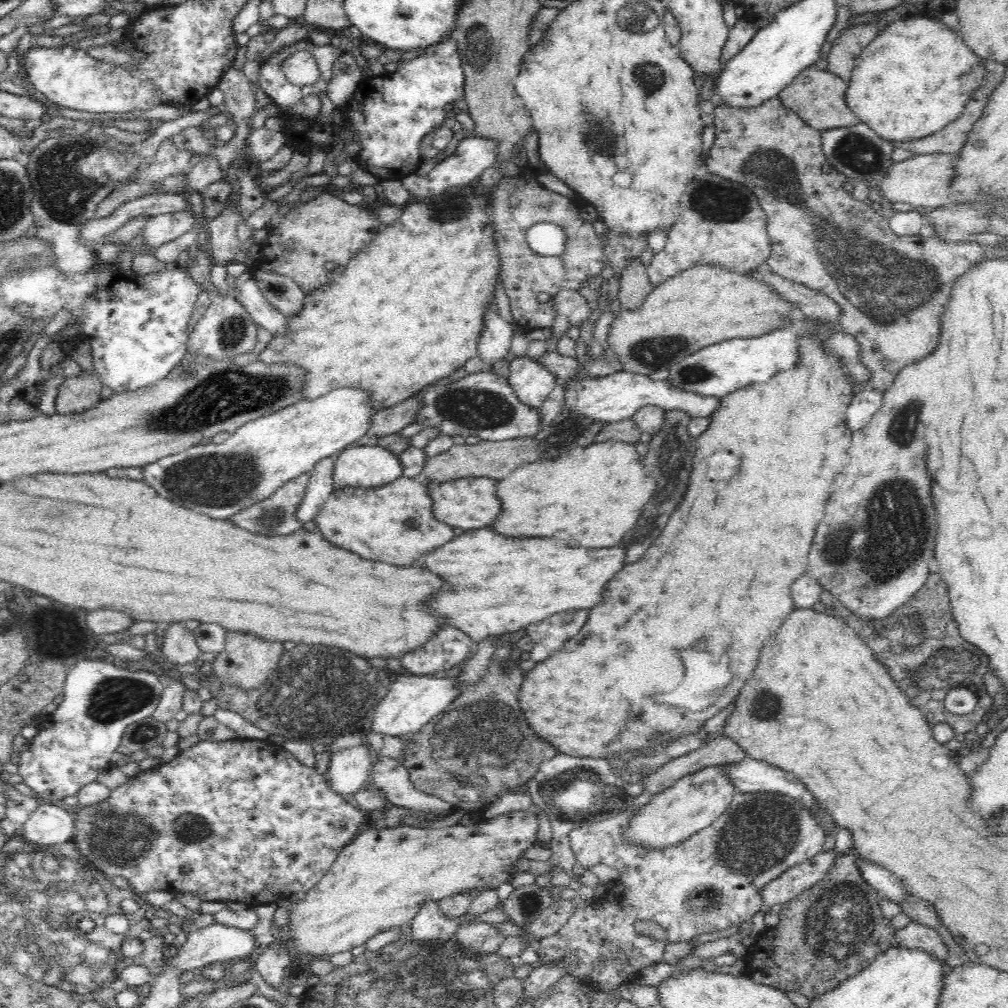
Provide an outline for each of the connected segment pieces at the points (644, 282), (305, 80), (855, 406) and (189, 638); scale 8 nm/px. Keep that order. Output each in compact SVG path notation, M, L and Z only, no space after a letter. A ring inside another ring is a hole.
M630 259L619 278L618 300L624 310L638 310L646 296L655 287L649 279L646 266L638 259Z
M298 50L282 60L282 70L286 78L298 86L314 84L321 75L314 55L307 50Z
M865 388L858 392L848 405L846 414L847 428L853 432L862 430L869 423L874 413L882 406L883 391Z
M172 622L165 625L163 644L160 646L163 656L171 664L194 664L201 654L199 644L192 631L183 622Z

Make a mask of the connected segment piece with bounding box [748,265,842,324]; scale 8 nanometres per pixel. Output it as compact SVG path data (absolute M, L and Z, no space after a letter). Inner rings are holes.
M767 265L753 270L754 272L748 272L752 278L756 278L758 282L764 282L764 284L770 284L774 288L774 292L778 292L780 297L790 302L790 305L804 310L806 316L816 316L816 318L830 320L830 322L838 324L842 307L834 303L834 300L831 300L826 294L816 292L813 288L808 288L807 285L784 280L773 270L770 272L771 269Z

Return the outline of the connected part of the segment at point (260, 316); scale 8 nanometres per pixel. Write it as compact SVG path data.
M245 271L236 277L236 287L231 289L230 295L246 309L256 325L270 331L274 336L288 334L288 318L267 301L251 271Z

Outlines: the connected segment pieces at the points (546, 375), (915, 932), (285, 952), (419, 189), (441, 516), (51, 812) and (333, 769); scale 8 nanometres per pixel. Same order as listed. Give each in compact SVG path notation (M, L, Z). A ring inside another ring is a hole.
M517 357L510 363L507 381L518 400L532 408L540 408L554 390L556 376L530 357Z
M911 921L905 928L896 932L899 946L902 948L929 952L940 962L948 958L948 945L934 929Z
M276 939L259 955L254 966L265 982L278 988L283 984L284 972L286 972L286 967L292 962L292 959L293 954L290 953L289 940L282 942Z
M468 137L457 142L455 153L430 168L424 168L420 172L410 173L401 181L413 200L431 200L431 197L442 194L451 186L466 186L474 178L480 177L486 168L490 168L496 162L497 142L488 138Z
M486 476L466 477L458 480L446 480L446 482L425 482L428 493L432 499L432 510L438 520L444 524L450 524L456 528L472 530L472 528L484 528L494 524L494 520L500 516L502 504L496 494L496 479Z
M42 802L41 806L19 826L16 834L22 835L22 839L30 845L38 844L42 846L53 846L71 841L75 835L76 827L74 827L74 814L68 813L66 810L58 807L54 803Z
M364 745L344 748L331 755L324 775L334 793L346 798L366 788L375 761L371 748Z

